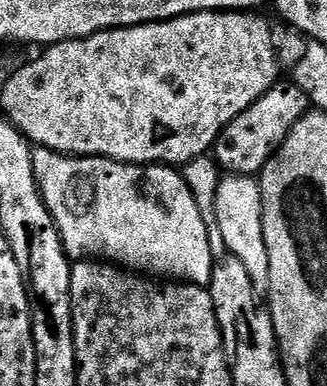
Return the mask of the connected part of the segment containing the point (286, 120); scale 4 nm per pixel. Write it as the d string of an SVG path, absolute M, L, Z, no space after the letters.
M284 82L254 101L254 105L250 105L237 119L230 121L230 125L226 125L224 132L216 138L214 158L225 172L255 176L263 171L276 148L291 133L295 123L308 114L310 104L306 93L302 93L302 89L298 89L295 83Z

